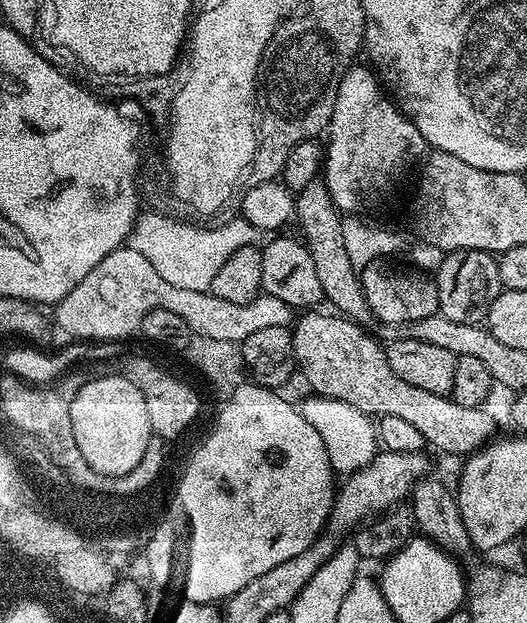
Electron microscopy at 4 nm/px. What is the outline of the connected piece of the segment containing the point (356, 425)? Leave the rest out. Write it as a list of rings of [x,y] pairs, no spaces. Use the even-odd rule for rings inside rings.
[[[315,394],[308,396],[302,402],[299,401],[298,407],[303,417],[321,435],[333,471],[339,475],[342,473],[342,476],[349,476],[367,467],[380,450],[379,431],[373,419],[340,399]]]

